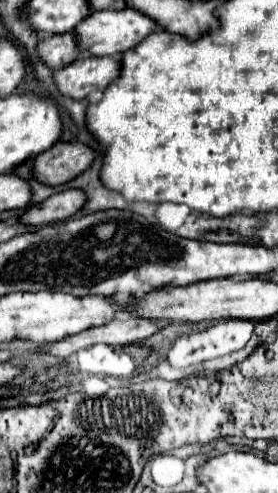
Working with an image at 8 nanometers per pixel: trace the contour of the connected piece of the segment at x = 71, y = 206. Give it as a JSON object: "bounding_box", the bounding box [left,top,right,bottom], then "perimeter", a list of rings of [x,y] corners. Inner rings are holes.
{"bounding_box":[20,189,84,227],"perimeter":[[[68,189],[68,191],[56,193],[38,205],[30,205],[28,211],[20,217],[20,223],[40,227],[40,225],[56,223],[60,219],[66,221],[82,207],[82,201],[84,201],[84,197],[82,197],[82,193],[78,193],[78,189]]]}

